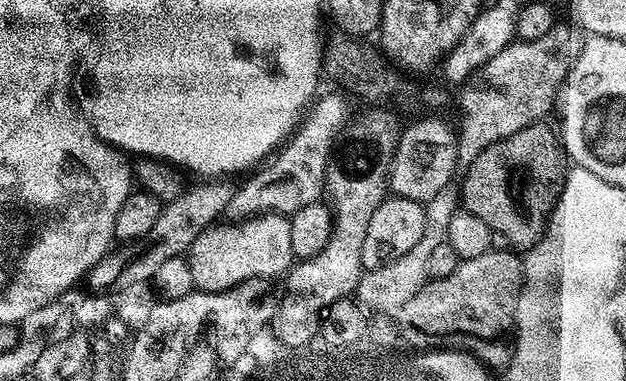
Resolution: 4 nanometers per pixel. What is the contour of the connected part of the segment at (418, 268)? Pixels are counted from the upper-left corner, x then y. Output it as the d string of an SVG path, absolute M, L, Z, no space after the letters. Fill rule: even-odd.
M455 181L449 182L424 206L424 227L421 240L415 243L415 246L411 247L406 255L401 255L399 259L391 260L378 268L362 272L355 294L355 299L362 308L369 310L374 307L375 303L401 304L405 298L415 295L417 291L421 290L430 278L427 271L428 258L436 247L448 242L447 230L450 227L451 219L458 212L460 206L460 184Z

